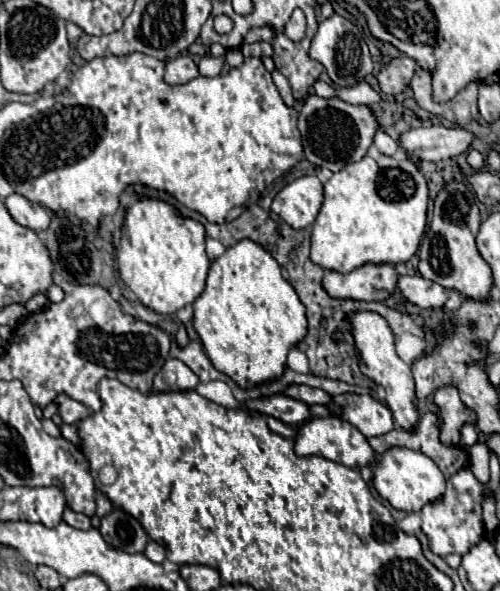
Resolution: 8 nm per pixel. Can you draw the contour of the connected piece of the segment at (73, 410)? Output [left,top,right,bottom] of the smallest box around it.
[55,394,91,424]

